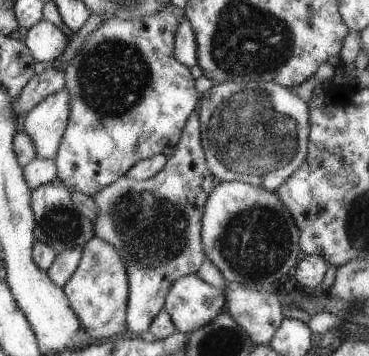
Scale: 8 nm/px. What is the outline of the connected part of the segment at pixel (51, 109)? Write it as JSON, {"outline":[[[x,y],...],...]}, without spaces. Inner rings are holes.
{"outline":[[[64,88],[46,95],[19,121],[38,159],[54,159],[68,118],[68,91]]]}

